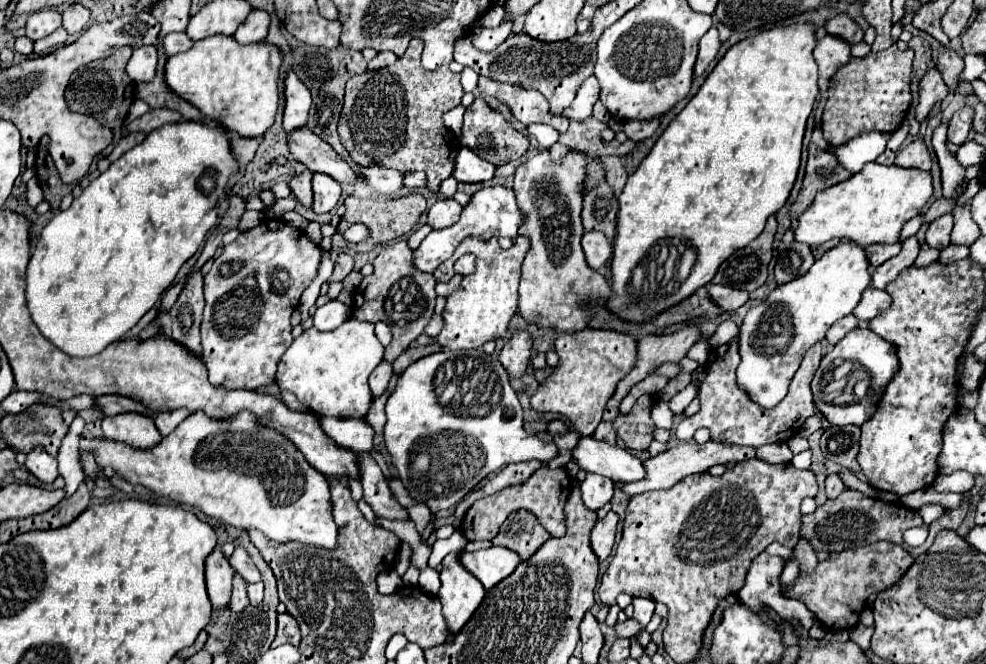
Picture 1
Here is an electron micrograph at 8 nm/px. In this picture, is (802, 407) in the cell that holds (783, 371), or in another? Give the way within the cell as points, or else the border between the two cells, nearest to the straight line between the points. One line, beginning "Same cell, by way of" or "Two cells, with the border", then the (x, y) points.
Two cells, with the border (755, 403), (764, 409), (778, 405), (788, 394), (790, 383), (796, 371), (800, 368), (806, 351), (814, 346)

